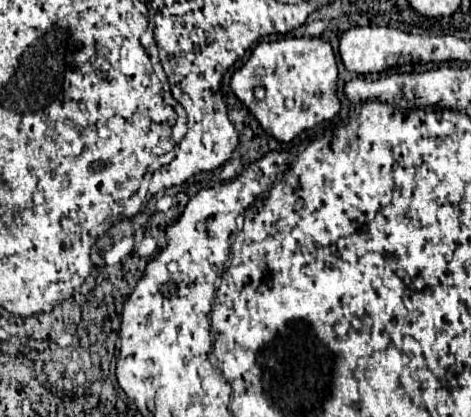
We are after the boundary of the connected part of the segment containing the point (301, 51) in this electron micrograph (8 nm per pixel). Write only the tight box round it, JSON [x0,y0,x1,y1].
[231,37,341,143]

